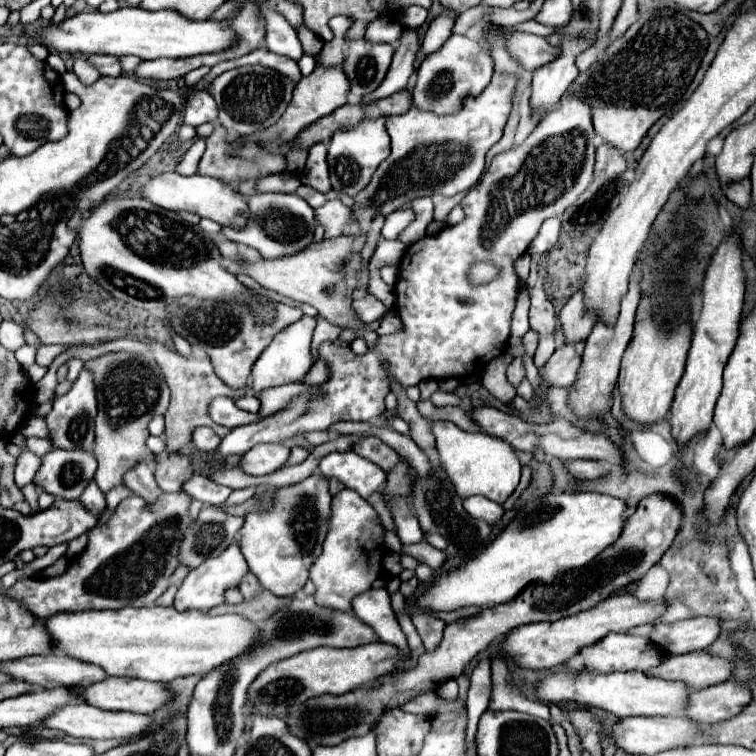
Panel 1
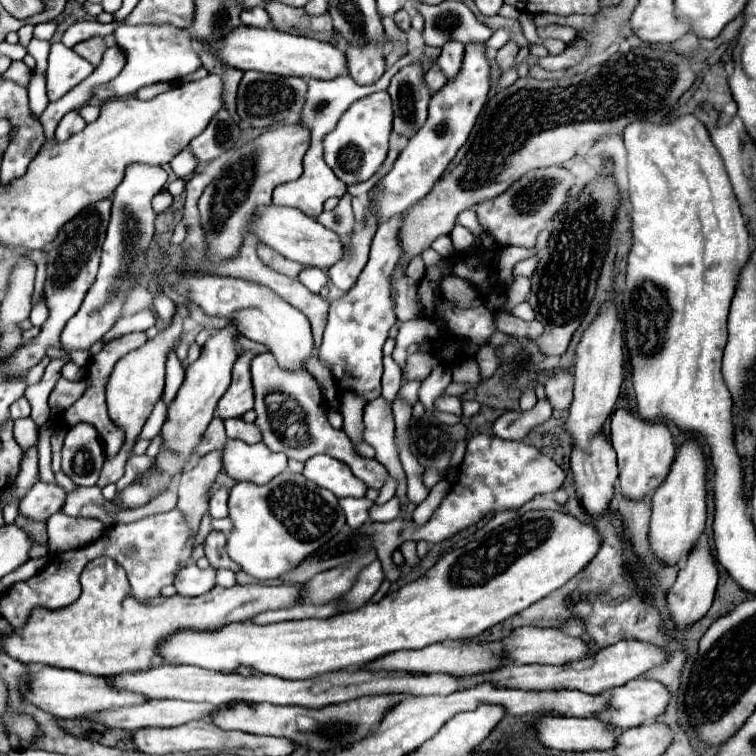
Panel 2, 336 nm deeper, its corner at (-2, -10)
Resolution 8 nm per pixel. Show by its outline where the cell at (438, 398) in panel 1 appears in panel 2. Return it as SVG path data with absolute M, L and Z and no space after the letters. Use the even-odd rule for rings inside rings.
M442 395L434 401L434 409L454 413L454 415L462 415L462 401L458 397L452 397L452 395Z

